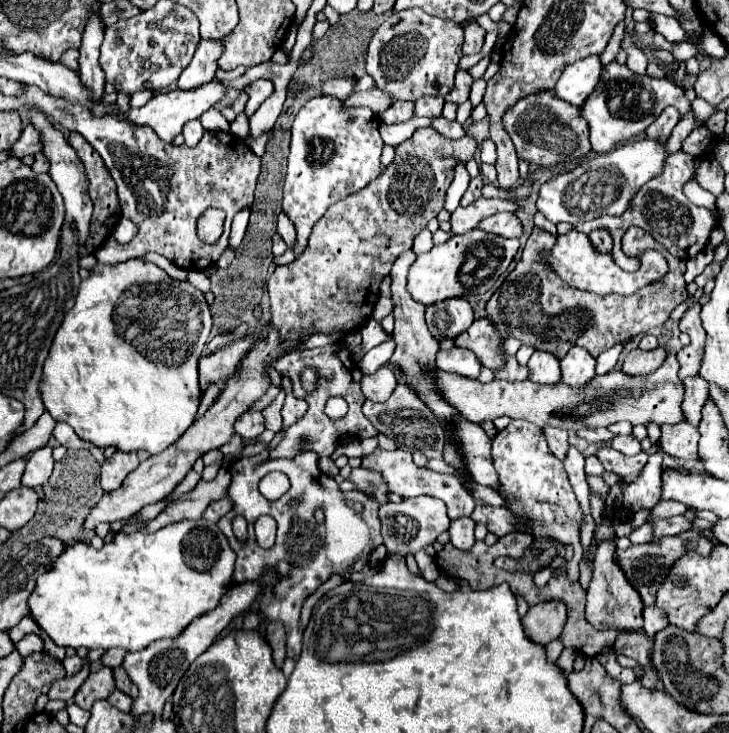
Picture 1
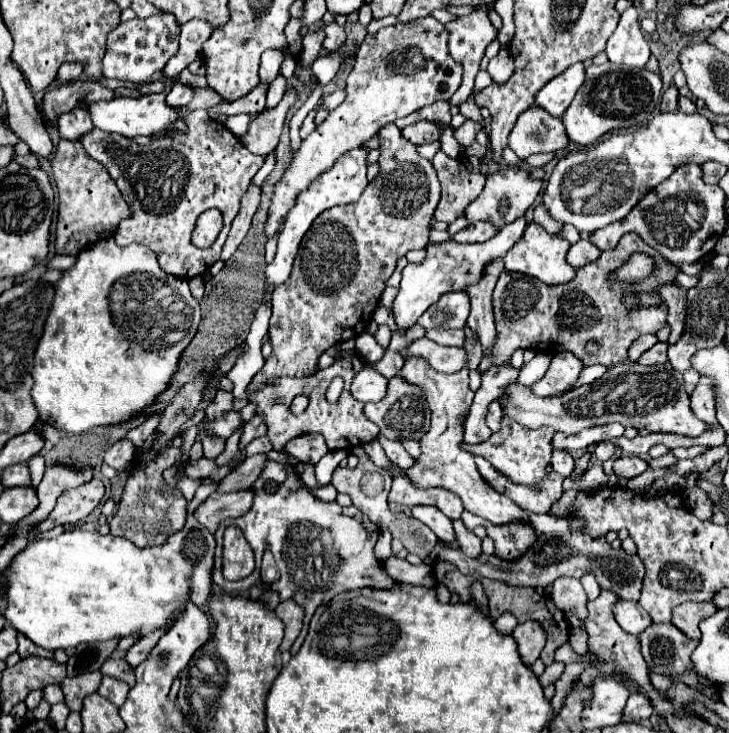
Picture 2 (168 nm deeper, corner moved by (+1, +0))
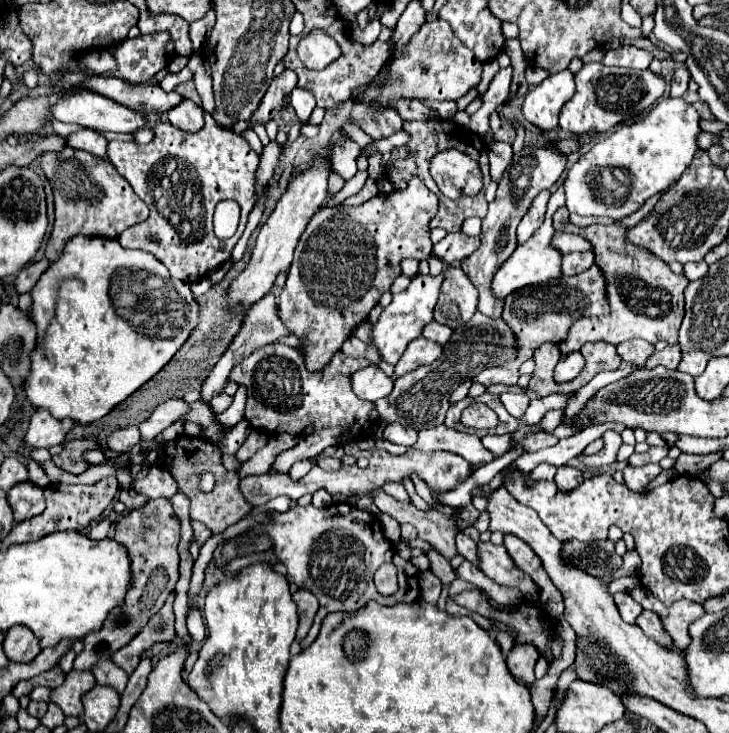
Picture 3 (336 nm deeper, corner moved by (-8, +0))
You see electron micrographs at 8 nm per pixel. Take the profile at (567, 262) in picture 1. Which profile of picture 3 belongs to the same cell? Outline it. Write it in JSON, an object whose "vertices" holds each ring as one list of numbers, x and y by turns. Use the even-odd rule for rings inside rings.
{"vertices":[[560,186,552,196,550,196,550,202,548,202,548,210,546,210,546,218,544,218,544,224,534,232,534,236,520,244,514,254,498,268,494,280,492,280,492,290,494,290,494,296,496,298,506,298,510,292,522,288,522,286,528,286,528,284,544,284,548,280,554,280,554,278,560,278,560,260,562,260,562,252,558,248,552,246,552,240,554,240,554,226,552,226,552,214,556,212,558,206,564,206,564,188]]}

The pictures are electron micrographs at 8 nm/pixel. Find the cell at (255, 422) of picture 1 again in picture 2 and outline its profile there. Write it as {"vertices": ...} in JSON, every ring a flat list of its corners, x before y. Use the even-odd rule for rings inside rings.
{"vertices":[[227,412,215,420,207,420,203,418,199,424,197,424,197,432,199,434,207,434,207,436,219,436,219,438,229,438,235,430,239,430,243,426,241,422,241,414,239,412]]}

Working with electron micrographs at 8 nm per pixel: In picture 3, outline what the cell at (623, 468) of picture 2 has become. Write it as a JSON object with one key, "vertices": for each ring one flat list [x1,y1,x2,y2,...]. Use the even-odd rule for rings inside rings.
{"vertices":[[628,464,624,468,624,484,634,490,640,492,652,478,656,478,662,472,660,464,644,464,644,466,632,466]]}

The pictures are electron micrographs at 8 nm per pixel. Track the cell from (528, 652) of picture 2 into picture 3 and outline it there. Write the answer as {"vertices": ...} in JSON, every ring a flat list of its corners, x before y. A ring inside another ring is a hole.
{"vertices":[[514,644,514,648,508,654,508,668,514,678,518,678,524,684,534,682,534,664,540,658,540,652,534,644]]}

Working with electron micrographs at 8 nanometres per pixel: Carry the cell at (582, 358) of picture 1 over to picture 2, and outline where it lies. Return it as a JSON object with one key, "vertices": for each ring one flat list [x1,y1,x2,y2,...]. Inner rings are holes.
{"vertices":[[557,352,553,354,545,376,539,382,531,384,531,392,535,396,553,396,557,392,563,392,577,380,581,368,583,368,583,362,575,354]]}

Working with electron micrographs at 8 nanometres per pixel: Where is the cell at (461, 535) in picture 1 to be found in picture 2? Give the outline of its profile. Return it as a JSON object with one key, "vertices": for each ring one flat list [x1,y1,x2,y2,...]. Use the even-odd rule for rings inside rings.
{"vertices":[[455,520,453,526,455,526,455,534,457,534,457,544,463,550,463,554,469,558,481,556,481,538,477,538,471,530,467,530,461,520]]}

